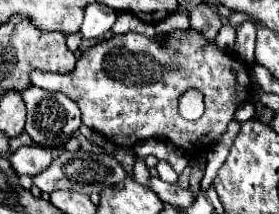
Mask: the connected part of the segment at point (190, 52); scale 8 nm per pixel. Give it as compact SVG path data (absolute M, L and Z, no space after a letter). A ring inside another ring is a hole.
M192 29L174 31L166 35L162 43L158 43L156 39L146 39L140 33L114 35L108 41L102 41L84 51L76 61L74 71L68 75L32 71L32 85L48 91L62 91L72 97L82 111L82 123L118 147L130 149L144 139L166 139L196 158L201 155L202 147L210 148L214 141L219 140L232 121L236 107L250 99L248 67L232 53L220 51L216 43L208 43L200 33ZM188 89L198 89L204 95L206 111L198 121L186 121L178 115L178 97Z

